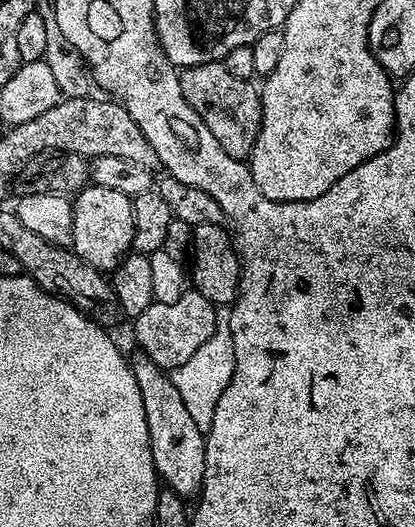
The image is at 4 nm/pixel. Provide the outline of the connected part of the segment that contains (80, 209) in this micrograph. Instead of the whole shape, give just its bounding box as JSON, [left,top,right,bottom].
[71,185,134,272]

